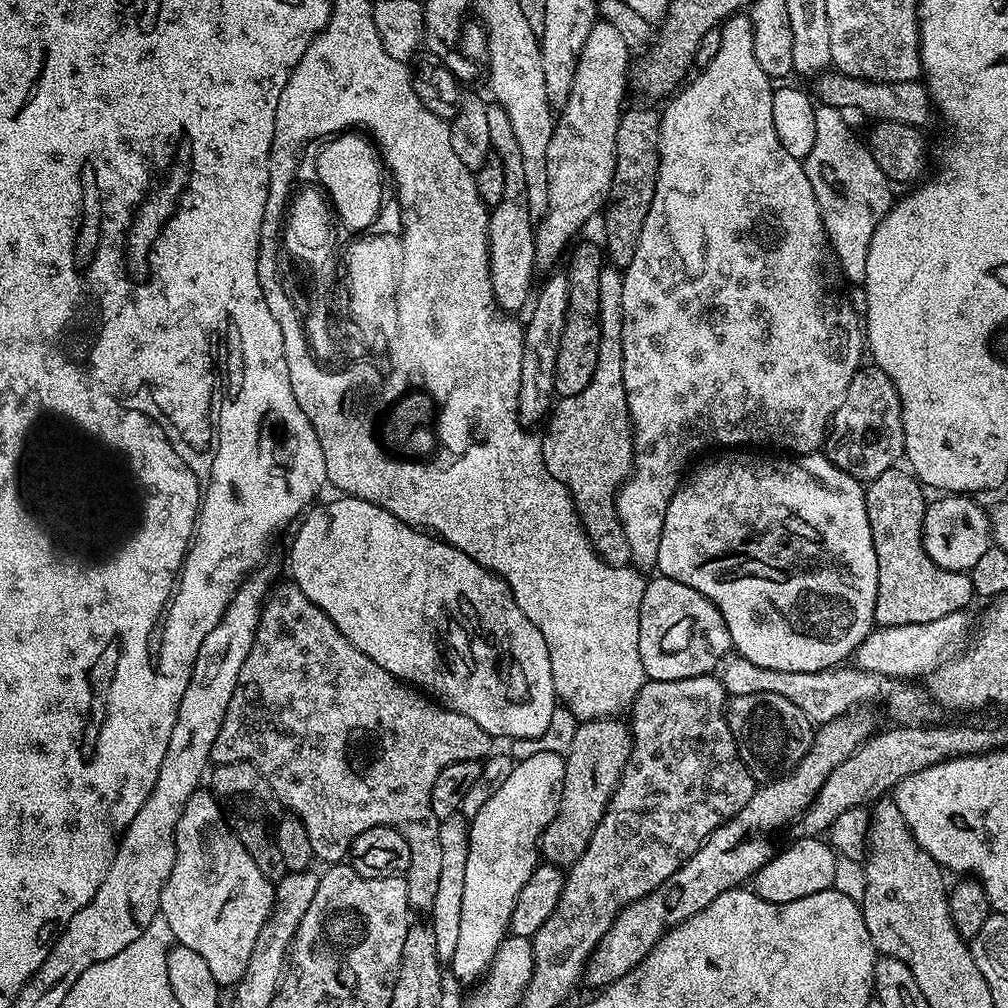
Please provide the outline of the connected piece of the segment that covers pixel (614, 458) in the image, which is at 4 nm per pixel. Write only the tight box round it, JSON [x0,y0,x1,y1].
[542,266,633,568]

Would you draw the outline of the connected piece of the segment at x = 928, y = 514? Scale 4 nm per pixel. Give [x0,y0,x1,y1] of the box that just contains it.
[924,494,993,572]

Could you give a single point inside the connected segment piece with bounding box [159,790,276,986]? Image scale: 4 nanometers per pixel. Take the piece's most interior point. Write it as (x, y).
(217, 898)

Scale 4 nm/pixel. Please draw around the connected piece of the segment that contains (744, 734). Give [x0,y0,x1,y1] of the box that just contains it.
[727,694,814,782]

